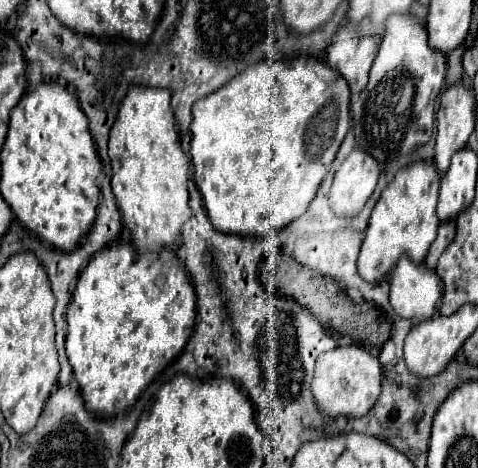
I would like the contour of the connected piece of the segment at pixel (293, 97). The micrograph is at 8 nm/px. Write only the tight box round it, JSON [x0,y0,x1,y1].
[189,55,349,235]

